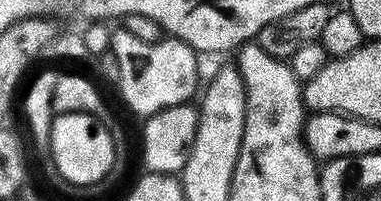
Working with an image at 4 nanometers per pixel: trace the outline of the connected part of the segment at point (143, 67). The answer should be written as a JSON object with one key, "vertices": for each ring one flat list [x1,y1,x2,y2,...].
{"vertices":[[124,29,116,32,112,46,119,61,121,99,140,117,148,117,168,107,190,102,197,91,198,52,182,39,162,37,157,43,146,46]]}

